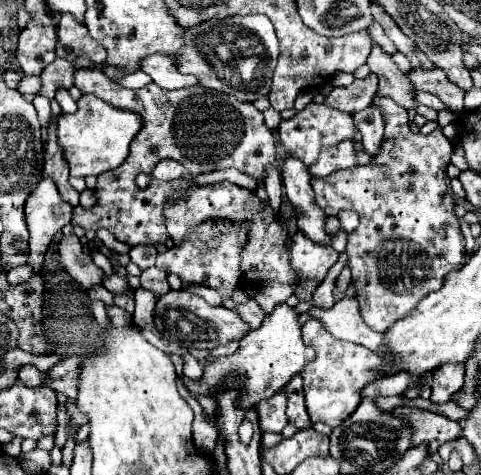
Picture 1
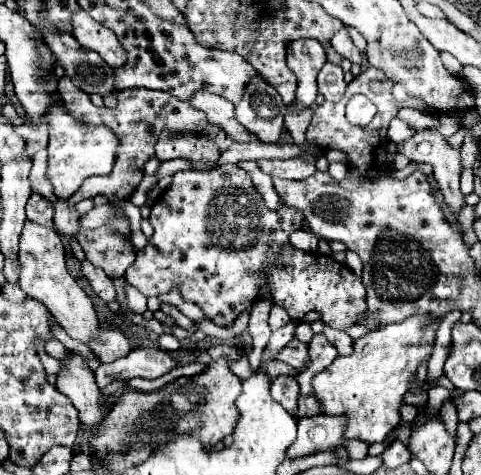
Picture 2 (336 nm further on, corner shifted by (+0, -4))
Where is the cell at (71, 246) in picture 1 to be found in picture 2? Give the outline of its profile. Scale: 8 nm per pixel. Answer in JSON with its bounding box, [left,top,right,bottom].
[82,261,116,303]

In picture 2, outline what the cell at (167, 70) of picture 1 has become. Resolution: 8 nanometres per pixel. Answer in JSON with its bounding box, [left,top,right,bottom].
[188,89,256,141]

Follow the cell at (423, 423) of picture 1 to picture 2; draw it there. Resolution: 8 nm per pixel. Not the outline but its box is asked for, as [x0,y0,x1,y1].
[288,415,346,457]

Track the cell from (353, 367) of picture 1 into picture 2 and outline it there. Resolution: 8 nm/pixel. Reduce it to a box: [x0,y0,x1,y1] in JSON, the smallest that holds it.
[296,335,338,395]

